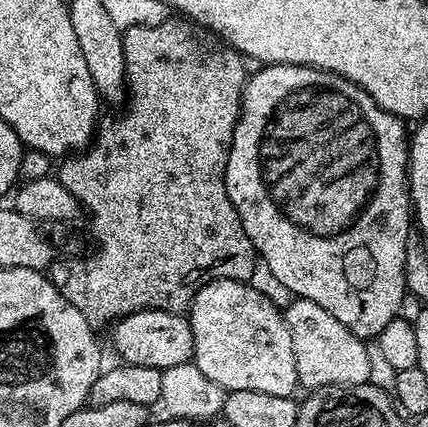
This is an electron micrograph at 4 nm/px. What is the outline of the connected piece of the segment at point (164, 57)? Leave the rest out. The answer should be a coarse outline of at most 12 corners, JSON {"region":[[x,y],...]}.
{"region":[[198,22],[123,31],[125,109],[58,163],[95,328],[257,261],[225,188],[249,70]]}

